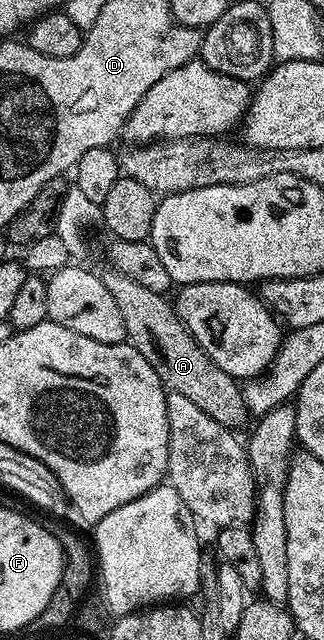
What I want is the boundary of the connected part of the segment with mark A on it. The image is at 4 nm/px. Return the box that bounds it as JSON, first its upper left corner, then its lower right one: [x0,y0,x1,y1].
[100,268,249,428]

